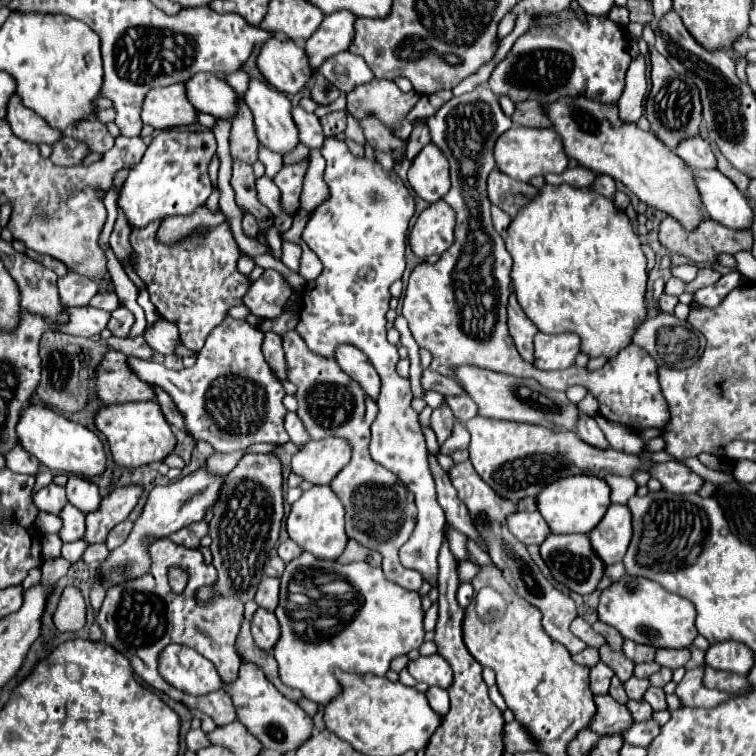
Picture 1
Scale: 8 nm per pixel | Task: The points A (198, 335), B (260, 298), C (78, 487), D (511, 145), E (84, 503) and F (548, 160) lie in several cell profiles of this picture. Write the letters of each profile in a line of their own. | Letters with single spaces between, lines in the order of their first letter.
A
B
C E
D F

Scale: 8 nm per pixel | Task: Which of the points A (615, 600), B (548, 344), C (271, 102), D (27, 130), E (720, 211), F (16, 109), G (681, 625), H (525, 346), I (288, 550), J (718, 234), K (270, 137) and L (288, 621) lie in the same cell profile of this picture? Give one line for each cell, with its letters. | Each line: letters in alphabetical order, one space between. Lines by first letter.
A G
B
C K
D F
E
H
I
J
L

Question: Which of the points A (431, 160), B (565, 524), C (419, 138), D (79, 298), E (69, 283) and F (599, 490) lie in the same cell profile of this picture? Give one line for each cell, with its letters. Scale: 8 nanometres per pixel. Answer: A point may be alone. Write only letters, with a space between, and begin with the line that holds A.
A
B F
C
D E

